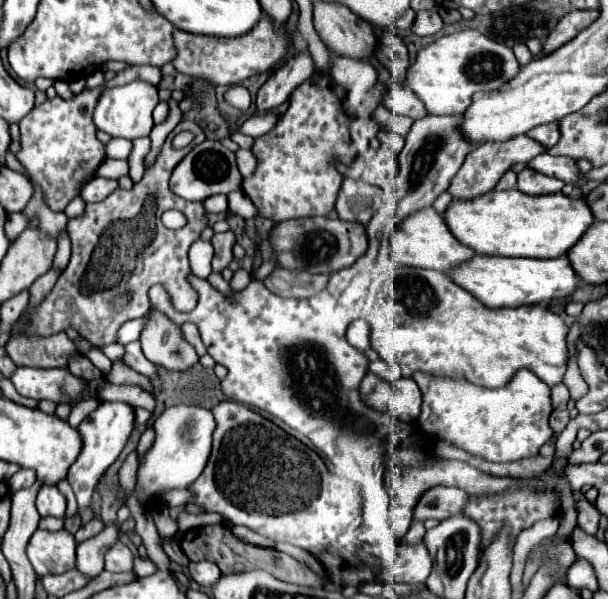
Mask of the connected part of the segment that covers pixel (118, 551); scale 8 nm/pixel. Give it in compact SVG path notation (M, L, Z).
M117 542L107 554L105 554L105 570L107 572L131 572L133 568L133 554L123 544Z

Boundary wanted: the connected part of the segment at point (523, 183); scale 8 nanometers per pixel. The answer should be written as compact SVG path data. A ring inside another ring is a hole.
M525 166L519 174L517 174L519 182L517 182L517 188L525 194L531 194L531 196L541 196L541 194L555 194L555 192L561 192L563 184L559 178L553 178L553 176L545 176L541 172L535 172L533 168Z

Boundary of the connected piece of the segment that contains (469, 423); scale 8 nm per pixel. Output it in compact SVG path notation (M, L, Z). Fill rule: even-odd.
M529 370L519 372L505 388L499 388L499 390L477 388L473 384L465 384L465 380L437 380L433 376L425 376L423 372L415 372L413 380L417 382L423 394L421 416L417 418L422 432L431 438L445 440L455 448L465 450L471 456L477 456L489 462L515 462L521 458L537 456L539 448L553 436L547 422L553 410L551 388L547 384L541 384L541 380L537 380L537 376L533 376Z

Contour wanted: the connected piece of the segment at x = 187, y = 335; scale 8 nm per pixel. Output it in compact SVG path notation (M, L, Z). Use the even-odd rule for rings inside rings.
M183 324L181 326L181 332L183 332L183 338L195 348L195 352L199 354L199 356L203 356L203 354L207 354L207 348L203 346L203 340L201 340L201 336L199 336L199 332L197 332L197 326L195 324Z

